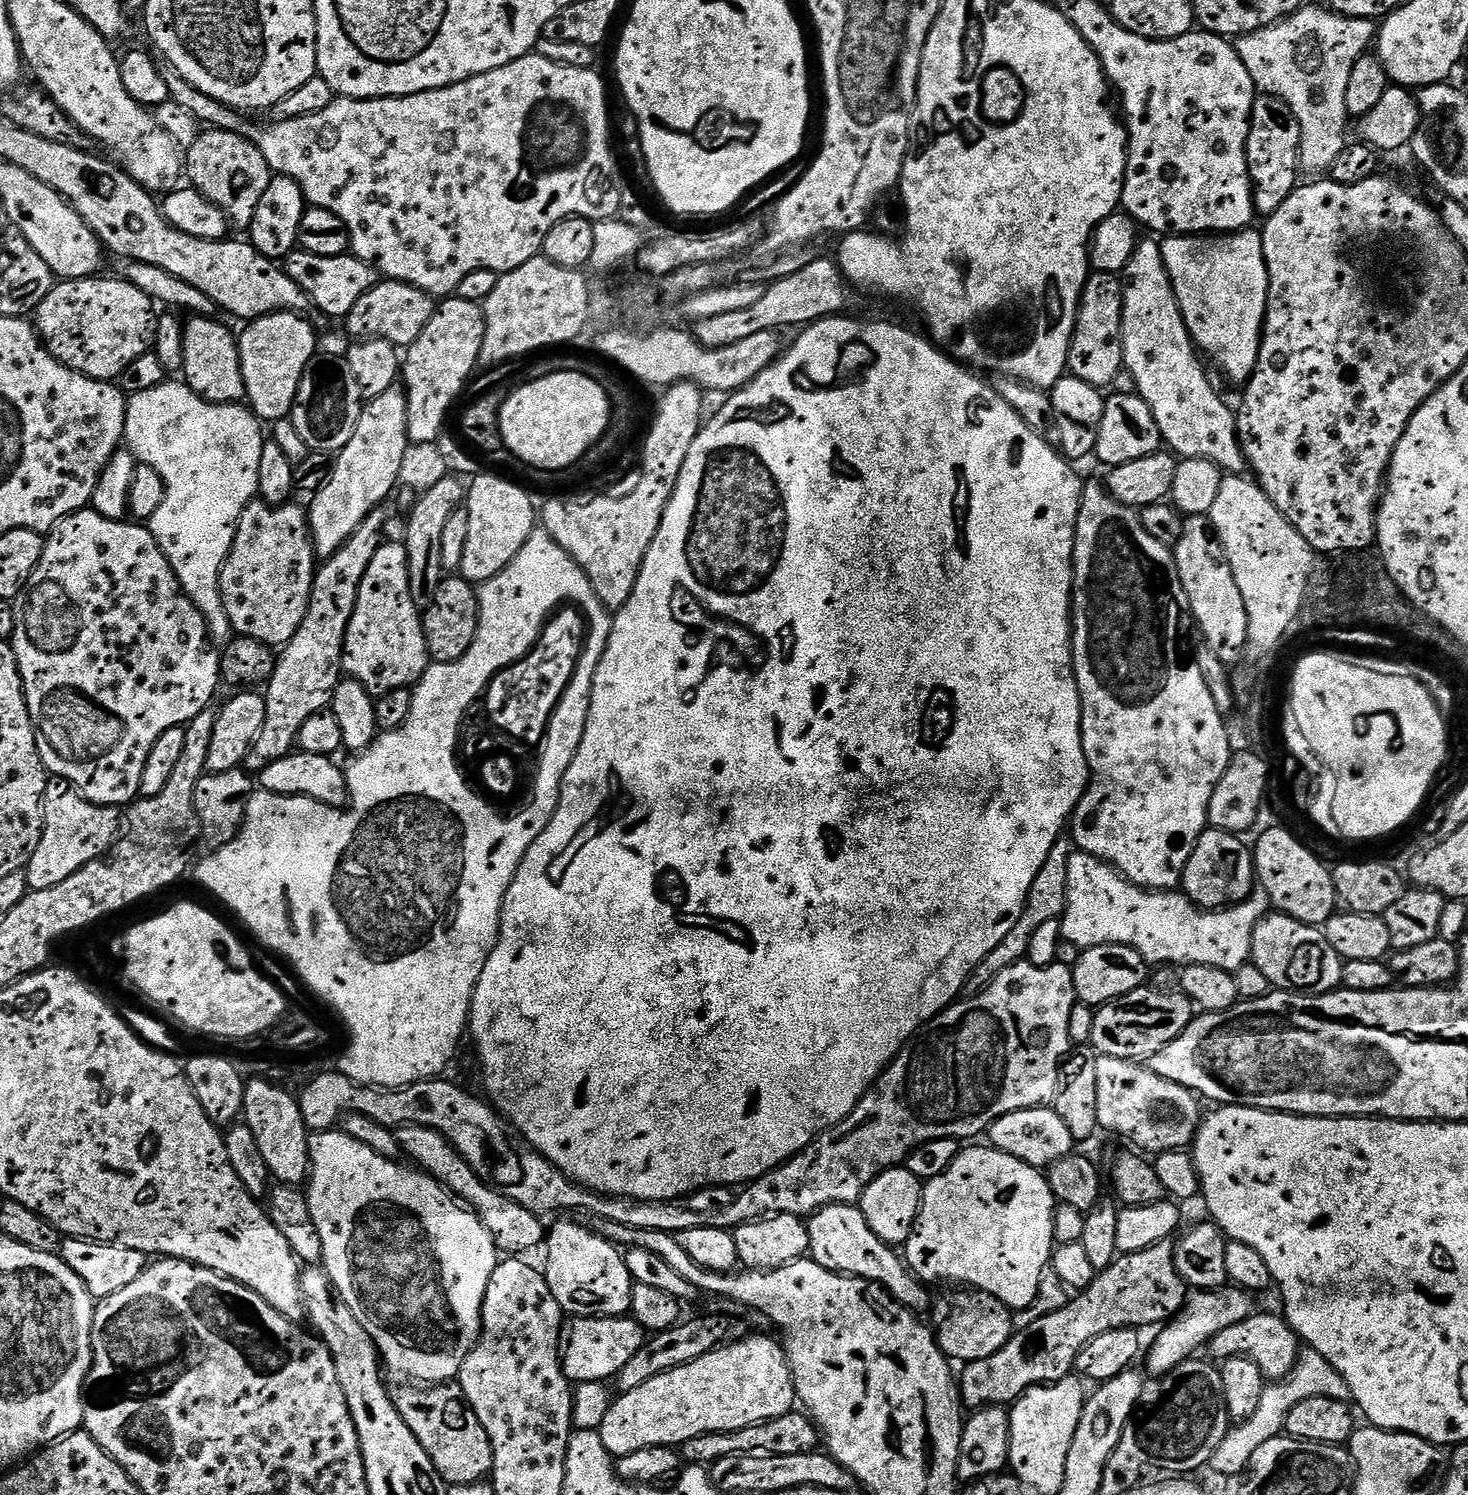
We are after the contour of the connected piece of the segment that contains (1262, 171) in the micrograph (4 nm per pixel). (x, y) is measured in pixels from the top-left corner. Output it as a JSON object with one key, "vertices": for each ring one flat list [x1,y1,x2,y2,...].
{"vertices":[[1257,95,1252,107,1252,121,1250,122,1250,134,1248,135,1248,145,1246,146,1246,158,1248,159,1248,177,1252,183,1252,201,1257,213,1261,217,1267,218,1286,202,1286,198,1292,189,1297,187,1296,172,1300,168,1300,132,1298,119,1295,118,1293,110,1280,97,1269,95]]}

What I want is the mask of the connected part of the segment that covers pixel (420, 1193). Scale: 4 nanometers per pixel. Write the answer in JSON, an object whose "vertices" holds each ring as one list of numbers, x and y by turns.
{"vertices":[[329,1130,309,1135,311,1173,306,1181,306,1195,310,1206,310,1218,314,1218,314,1226,318,1230,318,1238,322,1238,323,1269,328,1273,336,1288,337,1295,350,1308,350,1313,362,1324,362,1329,370,1334,376,1343,387,1371,401,1376,401,1381,415,1382,420,1386,433,1384,447,1384,455,1381,462,1370,462,1362,471,1354,480,1336,480,1311,482,1302,486,1298,486,1290,490,1286,490,1274,494,1274,498,1263,498,1251,494,1238,486,1230,474,1211,469,1210,463,1203,457,1202,450,1195,447,1188,415,1167,403,1168,396,1160,387,1160,382,1154,370,1150,353,1136,343,1130]]}

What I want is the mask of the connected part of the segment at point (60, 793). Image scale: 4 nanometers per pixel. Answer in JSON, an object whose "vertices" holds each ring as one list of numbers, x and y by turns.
{"vertices":[[49,779,44,795,44,833,26,869,29,889,50,890,50,886,66,882,70,874,103,856,116,843,121,831,122,816,117,809,84,799,68,780]]}

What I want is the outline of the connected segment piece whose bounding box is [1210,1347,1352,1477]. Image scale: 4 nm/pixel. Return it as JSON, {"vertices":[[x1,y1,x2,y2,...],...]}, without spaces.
{"vertices":[[1310,1347,1301,1351,1288,1376,1265,1387,1262,1402,1258,1402,1258,1410,1254,1410,1248,1420,1229,1427,1226,1438,1222,1438,1222,1442,1218,1442,1218,1450,1214,1450,1210,1468,1220,1476,1239,1477,1247,1473,1250,1458,1254,1458,1254,1450,1258,1450,1258,1446,1266,1446,1266,1442,1281,1435,1290,1410,1294,1410,1298,1402,1306,1402,1306,1398,1334,1398,1345,1402,1352,1400,1352,1392,1346,1386,1346,1378,1342,1378,1342,1374,1338,1374,1338,1370,1334,1370,1334,1366,1330,1366,1330,1362,1326,1362,1326,1358,1318,1354,1318,1350]]}

